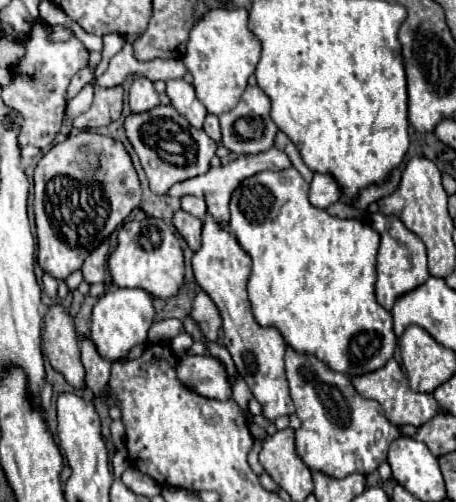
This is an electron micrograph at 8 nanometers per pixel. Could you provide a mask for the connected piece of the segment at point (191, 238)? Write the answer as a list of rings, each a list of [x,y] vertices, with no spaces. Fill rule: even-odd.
[[[179,210],[175,212],[173,216],[173,224],[177,228],[177,232],[185,238],[185,242],[189,244],[189,248],[195,252],[201,248],[201,228],[203,228],[203,222],[195,216],[189,216],[187,212]]]

